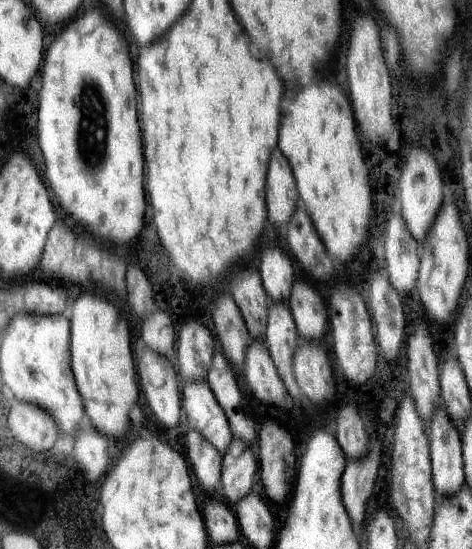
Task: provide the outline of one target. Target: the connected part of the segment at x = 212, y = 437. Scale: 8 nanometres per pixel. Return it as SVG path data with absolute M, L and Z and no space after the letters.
M206 380L181 385L181 406L186 410L187 428L196 430L223 455L233 441L233 434L210 385Z

